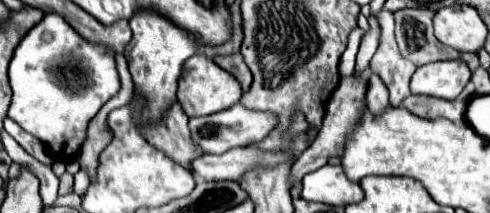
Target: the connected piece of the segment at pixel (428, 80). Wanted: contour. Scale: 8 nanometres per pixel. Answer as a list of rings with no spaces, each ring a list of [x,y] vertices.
[[[463,60],[431,62],[415,70],[411,76],[411,92],[455,100],[471,78],[471,70]]]

